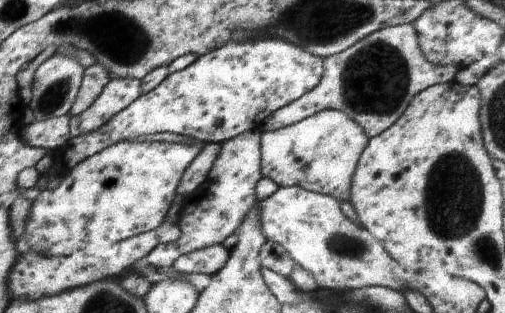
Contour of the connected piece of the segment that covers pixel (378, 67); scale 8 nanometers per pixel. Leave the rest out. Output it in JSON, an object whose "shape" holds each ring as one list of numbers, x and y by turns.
{"shape":[[414,23,382,27,346,50,323,60,326,80,318,83,318,88,313,88,314,92,307,92,265,118,262,131,288,127,321,110,336,109,358,123,369,138,375,137,402,116,414,96,428,87,456,81,460,70,453,64,435,65,426,58]]}

